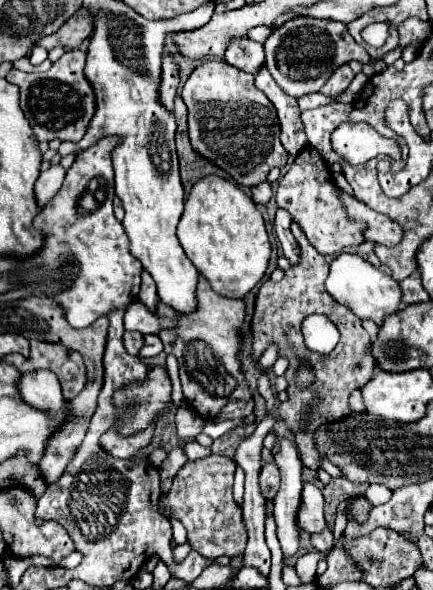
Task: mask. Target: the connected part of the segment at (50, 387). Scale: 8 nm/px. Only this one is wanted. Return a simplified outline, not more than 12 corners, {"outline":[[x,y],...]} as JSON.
{"outline":[[51,371],[21,375],[27,405],[55,417],[65,405]]}

